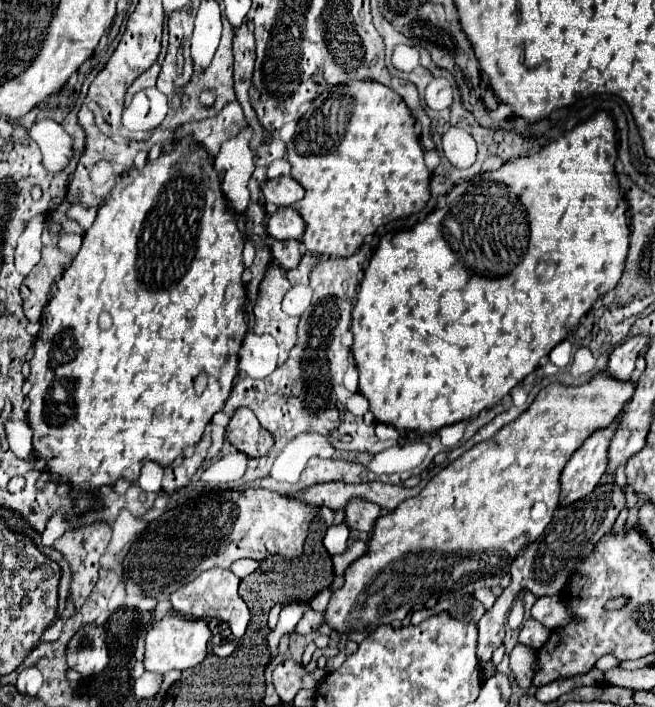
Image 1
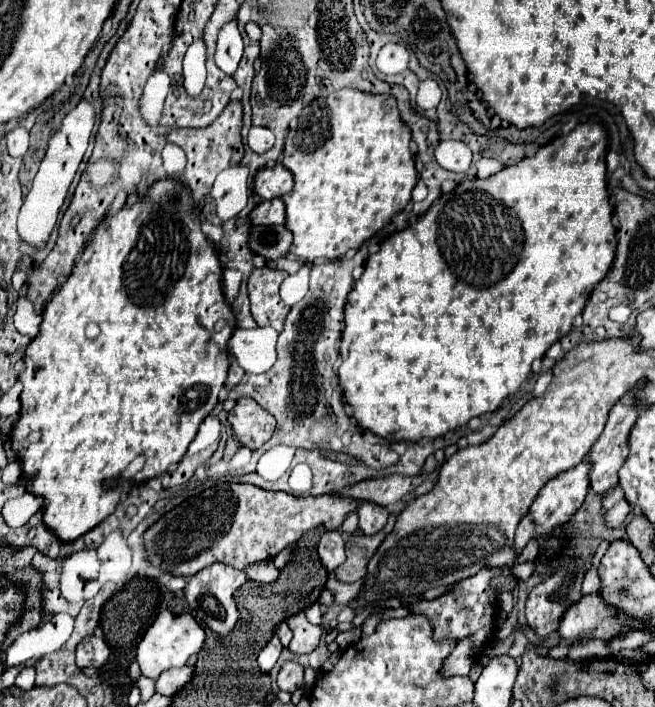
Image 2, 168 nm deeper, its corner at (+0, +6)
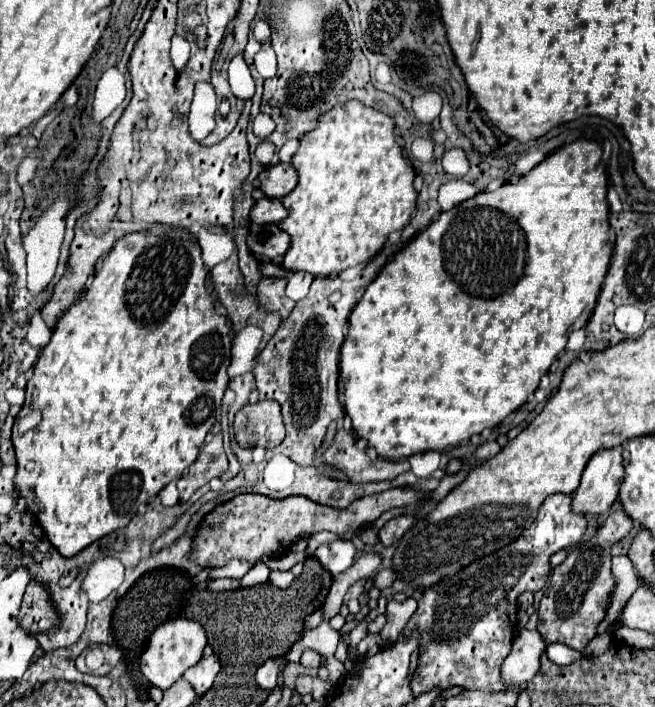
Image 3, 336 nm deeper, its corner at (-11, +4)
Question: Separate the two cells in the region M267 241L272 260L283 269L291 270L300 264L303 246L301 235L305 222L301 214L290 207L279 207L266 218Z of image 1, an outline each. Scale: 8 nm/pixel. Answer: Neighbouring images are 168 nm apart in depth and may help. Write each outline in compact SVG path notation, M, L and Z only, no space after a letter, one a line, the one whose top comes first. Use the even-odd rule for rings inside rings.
M292 206L279 207L275 213L267 216L266 231L272 240L300 240L305 231L305 222Z
M286 239L284 241L272 240L267 241L272 260L283 269L291 270L300 264L303 246L300 240Z

